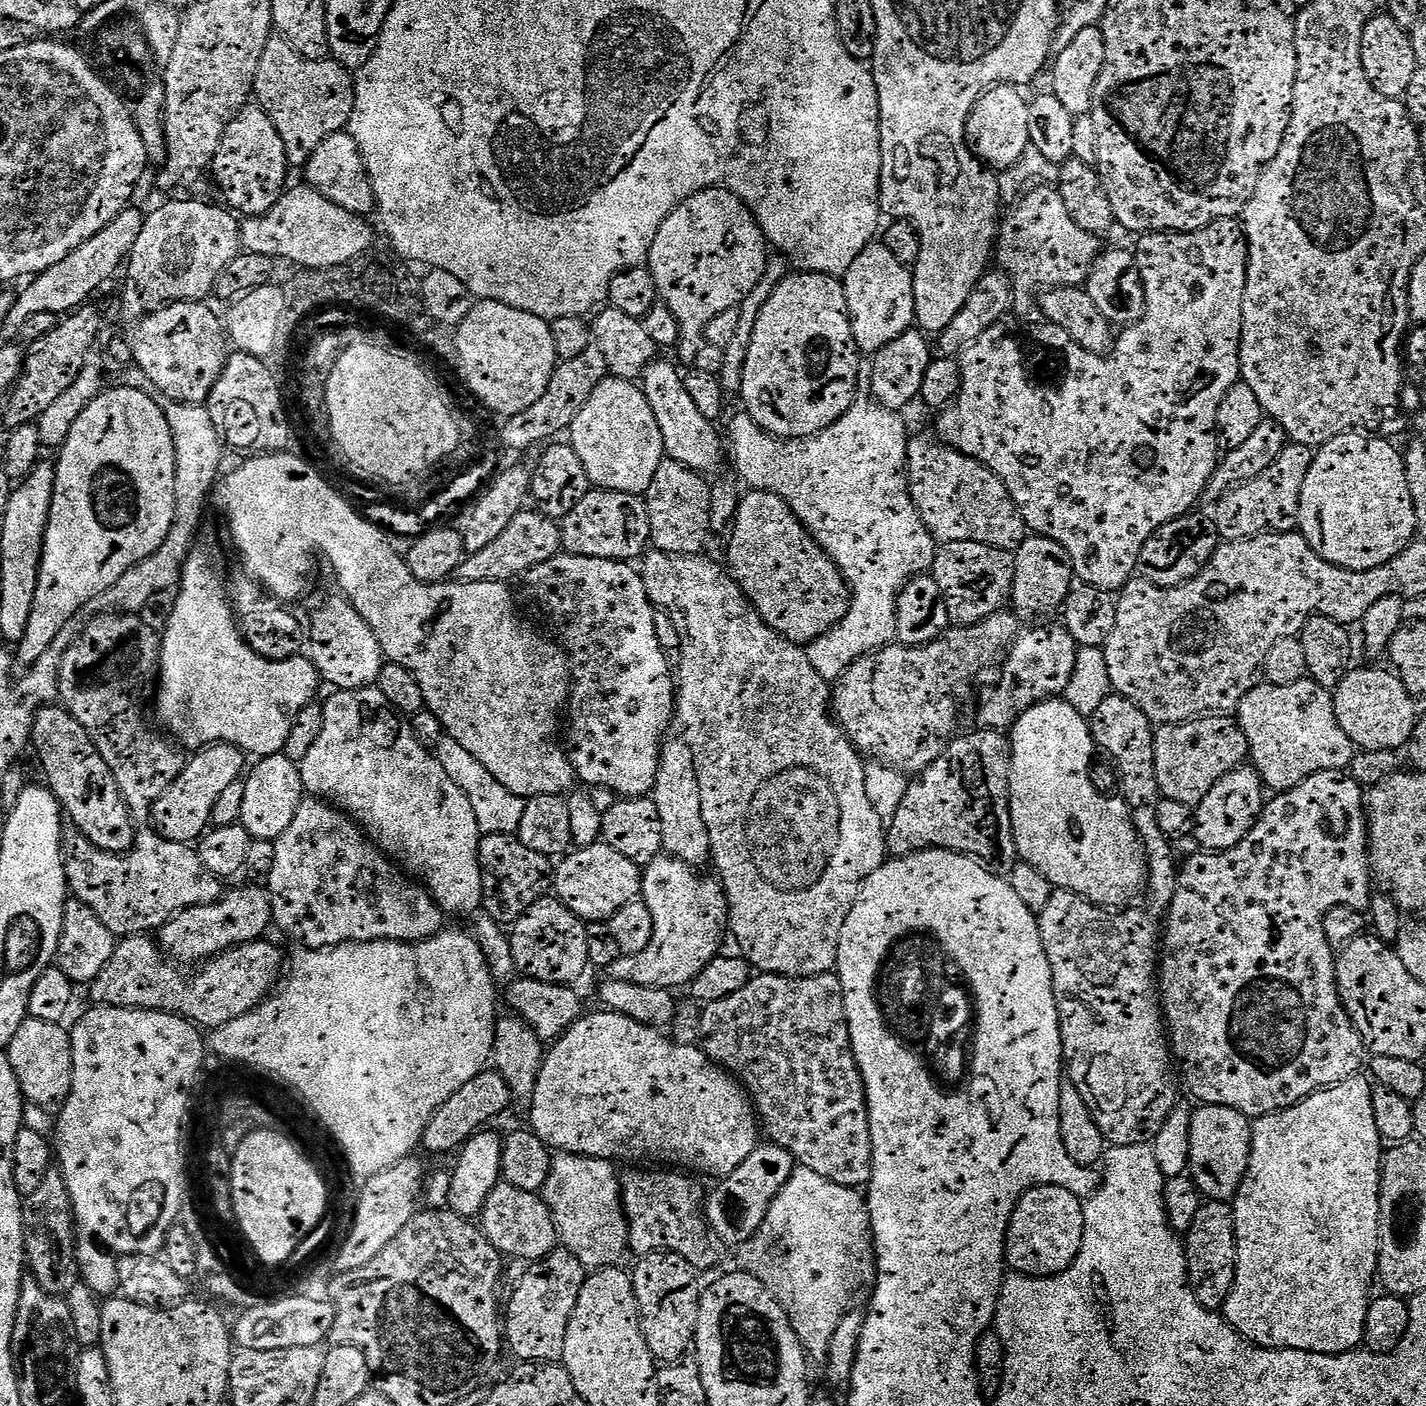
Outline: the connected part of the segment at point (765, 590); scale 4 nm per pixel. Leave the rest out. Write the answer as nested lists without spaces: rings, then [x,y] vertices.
[[[745,491],[731,536],[727,571],[775,632],[798,646],[807,646],[842,622],[848,613],[848,582],[782,498],[769,492]]]

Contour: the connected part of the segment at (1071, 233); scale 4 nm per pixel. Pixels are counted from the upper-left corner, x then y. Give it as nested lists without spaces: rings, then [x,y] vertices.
[[[1055,187],[1036,188],[1033,192],[1022,196],[1015,201],[1016,209],[1009,216],[1007,213],[998,224],[994,260],[995,263],[1000,263],[999,271],[1008,277],[1011,287],[1017,293],[1032,292],[1035,288],[1049,290],[1083,285],[1088,278],[1090,266],[1098,259],[1102,251],[1101,237],[1082,230],[1082,226],[1078,226],[1078,222],[1074,222],[1074,218],[1070,218],[1070,214],[1066,214],[1066,205],[1060,200],[1060,193]]]

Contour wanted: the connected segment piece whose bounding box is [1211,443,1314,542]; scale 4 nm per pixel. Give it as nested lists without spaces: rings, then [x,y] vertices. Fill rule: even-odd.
[[[1289,443],[1278,454],[1274,466],[1262,470],[1258,478],[1238,484],[1215,501],[1216,512],[1211,513],[1212,520],[1221,541],[1249,540],[1261,536],[1263,532],[1291,532],[1297,527],[1296,515],[1302,494],[1302,482],[1312,465],[1313,449],[1301,444]]]

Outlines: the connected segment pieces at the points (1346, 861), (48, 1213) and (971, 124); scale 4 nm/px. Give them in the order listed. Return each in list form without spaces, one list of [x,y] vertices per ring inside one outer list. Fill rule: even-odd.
[[[1343,771],[1319,772],[1306,778],[1289,792],[1273,795],[1265,803],[1250,834],[1246,834],[1246,838],[1242,838],[1238,846],[1227,848],[1224,852],[1205,851],[1183,861],[1176,877],[1174,898],[1166,908],[1168,929],[1165,932],[1163,929],[1162,932],[1162,955],[1158,960],[1158,995],[1162,1001],[1170,1051],[1178,1065],[1183,1087],[1185,1084],[1200,1099],[1201,1105],[1230,1106],[1249,1118],[1268,1116],[1272,1112],[1294,1106],[1321,1088],[1340,1084],[1346,1078],[1357,1075],[1363,1069],[1360,1068],[1363,1064],[1365,1067],[1366,1045],[1340,1001],[1340,991],[1336,988],[1337,957],[1334,955],[1334,947],[1327,941],[1323,920],[1324,915],[1335,908],[1367,909],[1373,895],[1374,877],[1368,858],[1366,792]]]
[[[59,1167],[48,1169],[46,1178],[38,1185],[38,1190],[24,1200],[24,1251],[31,1275],[44,1290],[52,1296],[67,1297],[76,1287],[75,1275],[68,1276],[67,1264],[76,1259],[76,1215],[72,1209],[70,1190],[66,1186],[66,1178]]]
[[[997,84],[983,92],[972,107],[962,133],[968,149],[993,170],[1009,170],[1015,166],[1030,145],[1029,101],[1015,84]]]

